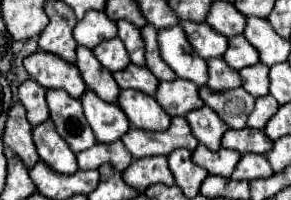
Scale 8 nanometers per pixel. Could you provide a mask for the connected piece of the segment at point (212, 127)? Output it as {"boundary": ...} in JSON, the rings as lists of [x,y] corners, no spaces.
{"boundary":[[[202,106],[194,112],[188,112],[186,120],[200,144],[206,144],[210,150],[220,148],[220,140],[228,130],[228,124],[224,124],[222,118],[210,106]]]}

